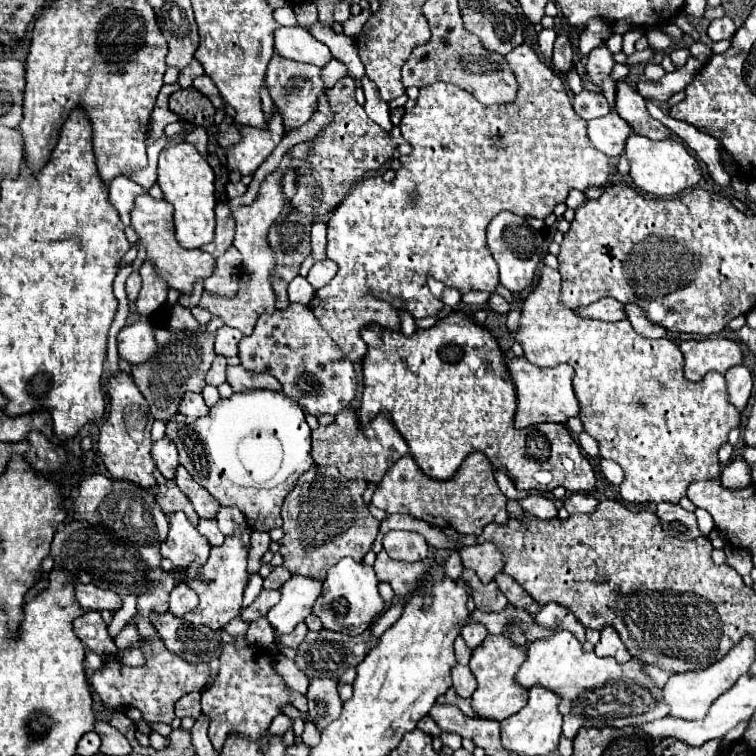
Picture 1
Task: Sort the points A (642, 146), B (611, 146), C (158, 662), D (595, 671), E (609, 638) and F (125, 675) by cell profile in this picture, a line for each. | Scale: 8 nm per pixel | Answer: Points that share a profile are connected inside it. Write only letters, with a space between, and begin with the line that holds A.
A
B
C F
D
E

